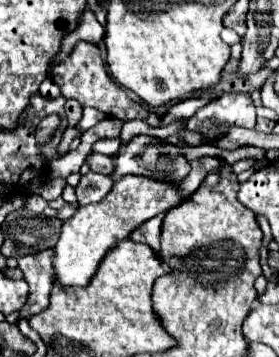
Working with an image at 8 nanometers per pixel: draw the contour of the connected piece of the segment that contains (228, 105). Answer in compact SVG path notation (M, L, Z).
M224 93L192 115L192 131L208 135L208 141L222 137L234 125L254 129L256 111L250 93Z

